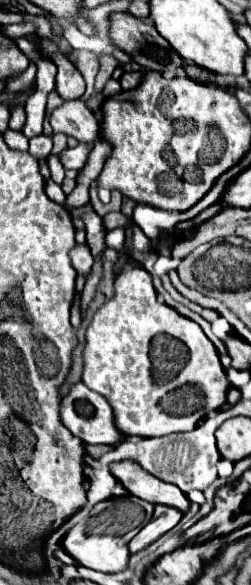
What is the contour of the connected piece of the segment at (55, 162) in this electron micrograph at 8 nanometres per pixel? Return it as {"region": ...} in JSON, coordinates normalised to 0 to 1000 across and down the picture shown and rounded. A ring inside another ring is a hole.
{"region":[[[203,263],[187,274],[187,280],[199,291],[203,306],[231,315],[243,315],[259,304],[259,289],[239,279],[231,267]]]}

